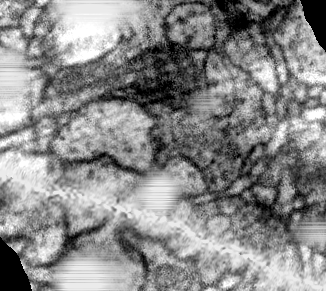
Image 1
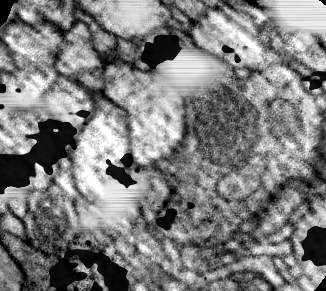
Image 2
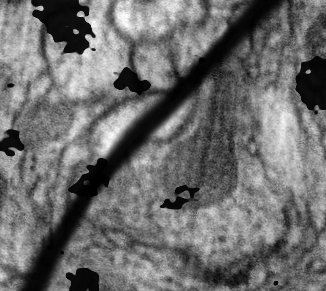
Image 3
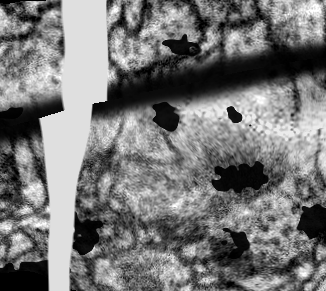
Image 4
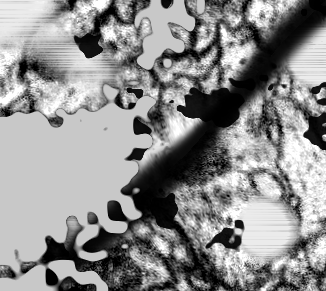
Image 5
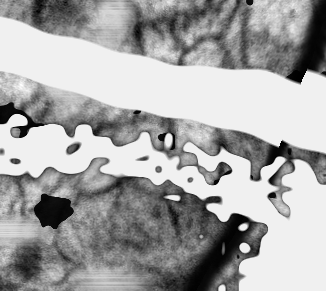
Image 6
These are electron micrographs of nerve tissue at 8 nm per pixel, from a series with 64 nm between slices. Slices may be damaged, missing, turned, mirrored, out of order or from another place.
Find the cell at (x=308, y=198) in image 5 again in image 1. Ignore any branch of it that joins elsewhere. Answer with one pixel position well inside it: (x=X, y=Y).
(x=85, y=33)

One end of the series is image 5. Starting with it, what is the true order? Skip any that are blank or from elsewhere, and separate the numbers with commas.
5, 6, 4, 3, 2, 1

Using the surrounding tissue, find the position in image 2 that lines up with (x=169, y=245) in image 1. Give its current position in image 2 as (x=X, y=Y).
(x=76, y=190)

